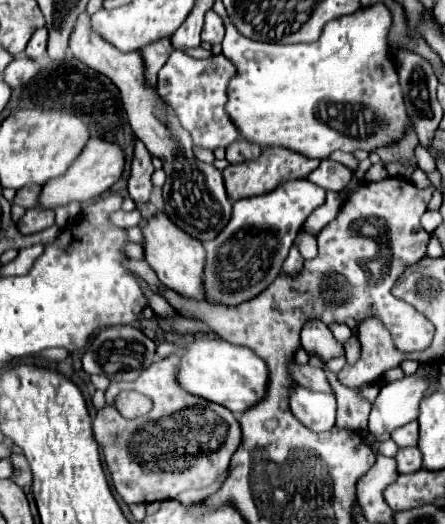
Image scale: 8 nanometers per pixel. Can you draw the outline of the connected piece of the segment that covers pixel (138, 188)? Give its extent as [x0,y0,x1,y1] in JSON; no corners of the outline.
[129,138,153,202]

